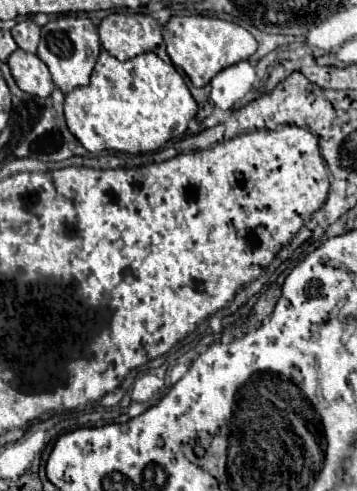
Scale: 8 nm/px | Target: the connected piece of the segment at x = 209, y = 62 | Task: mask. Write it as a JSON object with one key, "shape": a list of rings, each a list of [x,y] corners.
{"shape":[[[176,15],[162,27],[162,35],[168,57],[178,69],[182,69],[190,77],[190,81],[196,87],[208,85],[218,71],[248,59],[250,55],[256,53],[256,47],[258,47],[252,33],[246,31],[244,27],[232,21],[222,21],[222,19],[204,17],[204,15],[188,15],[188,17]]]}

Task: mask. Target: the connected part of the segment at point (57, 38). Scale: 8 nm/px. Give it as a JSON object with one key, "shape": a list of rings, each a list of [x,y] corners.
{"shape":[[[60,15],[42,27],[42,39],[38,45],[38,57],[48,65],[54,83],[62,93],[70,93],[76,87],[86,87],[90,83],[90,73],[96,65],[100,53],[98,29],[88,17]]]}

